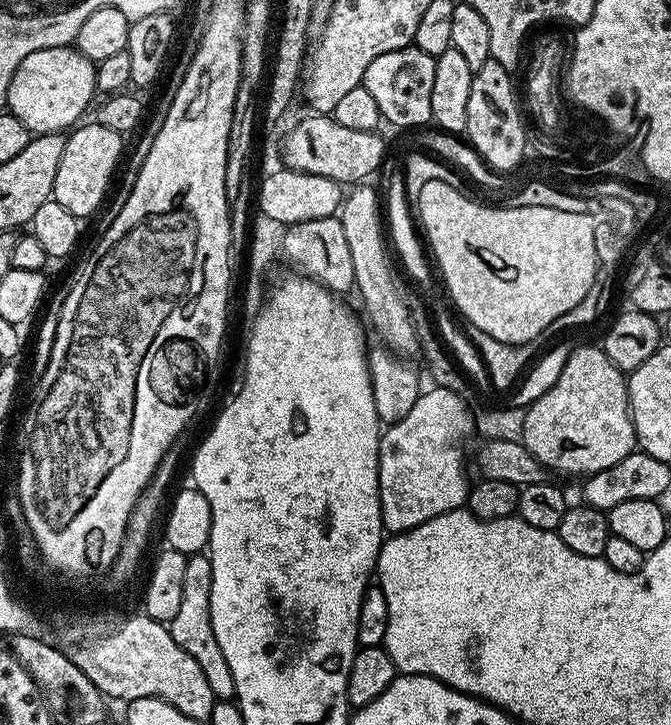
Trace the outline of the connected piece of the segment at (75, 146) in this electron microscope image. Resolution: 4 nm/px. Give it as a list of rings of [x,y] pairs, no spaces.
[[[98,122],[91,123],[81,123],[67,137],[52,190],[52,196],[58,202],[62,202],[62,206],[66,206],[70,214],[81,218],[88,218],[99,213],[100,203],[106,194],[110,178],[121,163],[122,153],[126,148],[126,140],[121,133],[110,130]]]

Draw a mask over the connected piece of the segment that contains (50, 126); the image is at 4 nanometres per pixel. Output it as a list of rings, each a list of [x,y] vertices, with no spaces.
[[[75,46],[34,50],[34,54],[26,54],[26,58],[22,58],[18,70],[14,70],[14,78],[10,78],[7,111],[17,116],[34,134],[63,133],[81,119],[79,116],[87,110],[92,96],[96,95],[96,64],[87,60]]]

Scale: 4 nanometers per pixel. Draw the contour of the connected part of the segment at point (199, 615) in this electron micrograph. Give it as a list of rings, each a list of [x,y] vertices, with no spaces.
[[[192,554],[186,562],[186,575],[182,582],[182,602],[178,606],[178,614],[170,622],[170,631],[174,642],[198,666],[202,666],[202,675],[210,685],[216,700],[232,700],[236,695],[234,676],[230,674],[230,666],[226,666],[226,658],[222,658],[222,649],[218,646],[218,638],[214,638],[214,626],[210,622],[210,582],[212,581],[212,559],[207,554]]]

